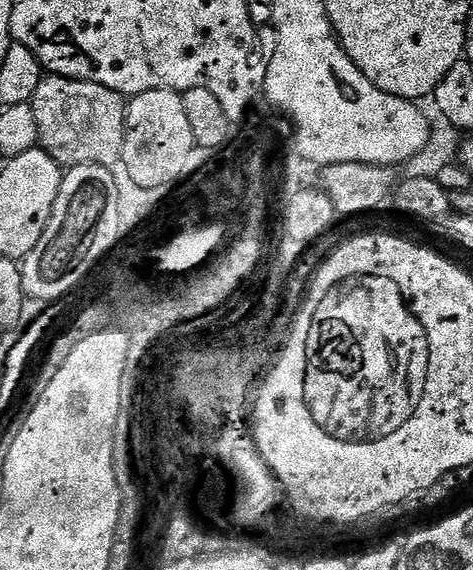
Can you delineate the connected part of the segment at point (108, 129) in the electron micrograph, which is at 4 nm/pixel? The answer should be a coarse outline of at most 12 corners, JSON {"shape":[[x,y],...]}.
{"shape":[[42,76],[29,102],[63,169],[118,170],[124,94]]}

